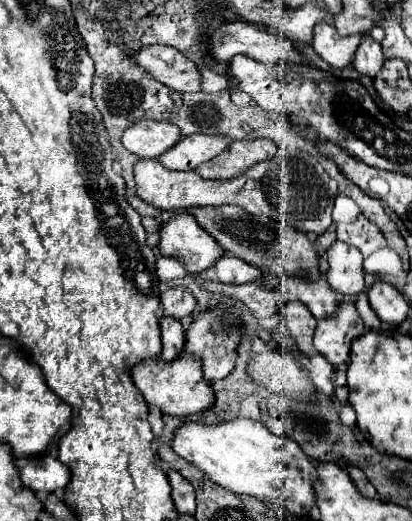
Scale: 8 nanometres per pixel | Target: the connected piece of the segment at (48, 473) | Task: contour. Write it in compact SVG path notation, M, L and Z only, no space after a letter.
M44 455L44 459L34 457L34 461L20 471L20 477L22 483L32 491L54 493L58 489L64 489L70 483L70 469L62 461Z

